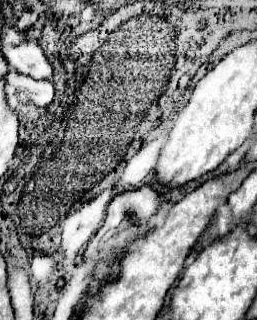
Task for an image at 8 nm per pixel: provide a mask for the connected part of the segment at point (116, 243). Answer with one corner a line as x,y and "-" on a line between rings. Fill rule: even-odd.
145,186
141,190
133,190
133,192
125,192
125,194
119,194
113,198
113,202
107,208
107,218
105,218
103,226
97,230
97,234
91,238
91,242
85,250
85,258
97,256
97,260
99,260
85,294
93,294
93,286
97,286
97,282
101,282
101,278
105,278
105,274
117,272
117,256
113,256
113,252
121,254
121,250
125,250
125,246
133,238
137,238
137,234
143,234
147,230
147,226
143,222
149,222
151,216
157,214
159,206
161,206
161,198
151,186
-
135,222
141,222
141,226
133,226

